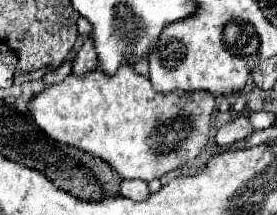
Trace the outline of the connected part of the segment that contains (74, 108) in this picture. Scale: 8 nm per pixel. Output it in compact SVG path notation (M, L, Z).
M122 64L114 76L106 76L102 70L94 70L82 78L70 74L60 84L46 86L44 92L38 94L28 108L34 122L52 140L102 158L120 174L120 178L140 178L150 182L174 170L200 168L200 156L210 142L210 122L216 104L214 96L208 92L162 94L154 90L146 76L136 74L130 64Z

